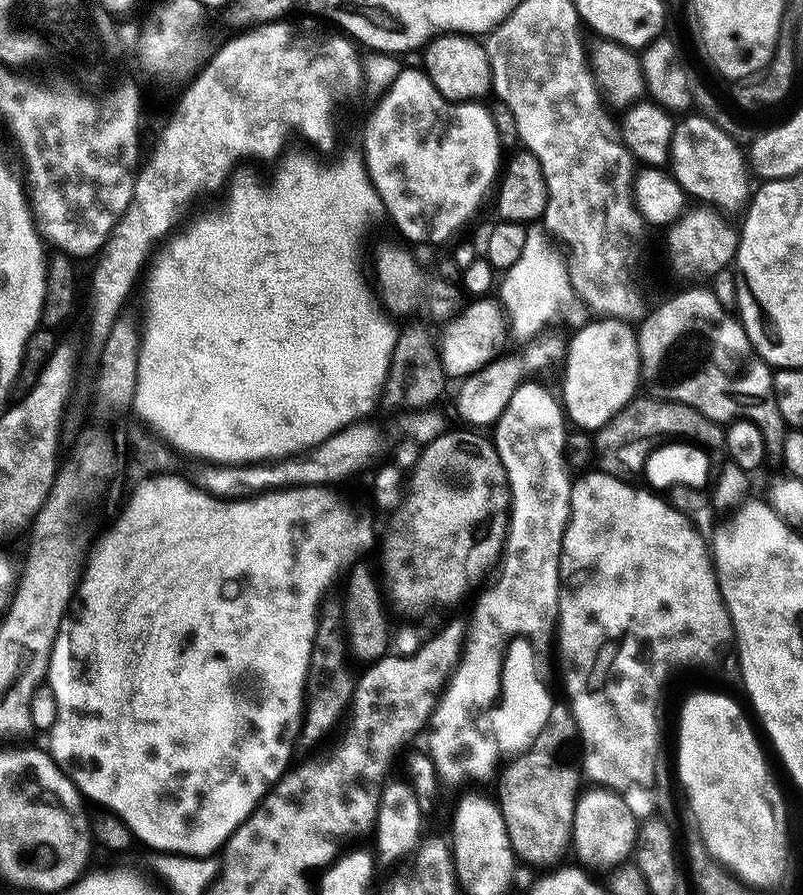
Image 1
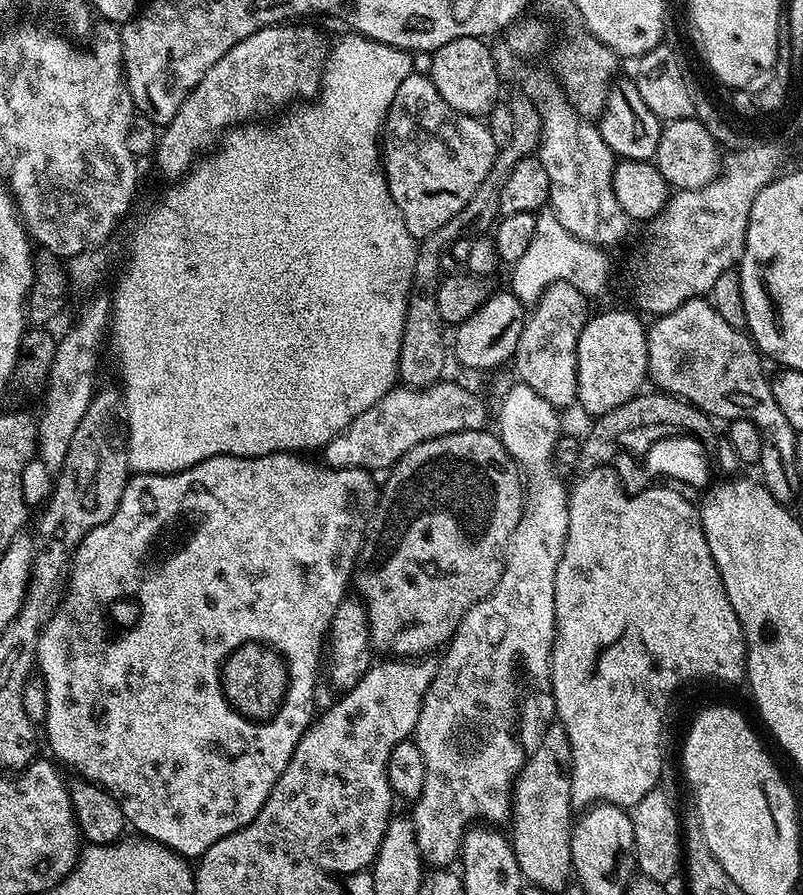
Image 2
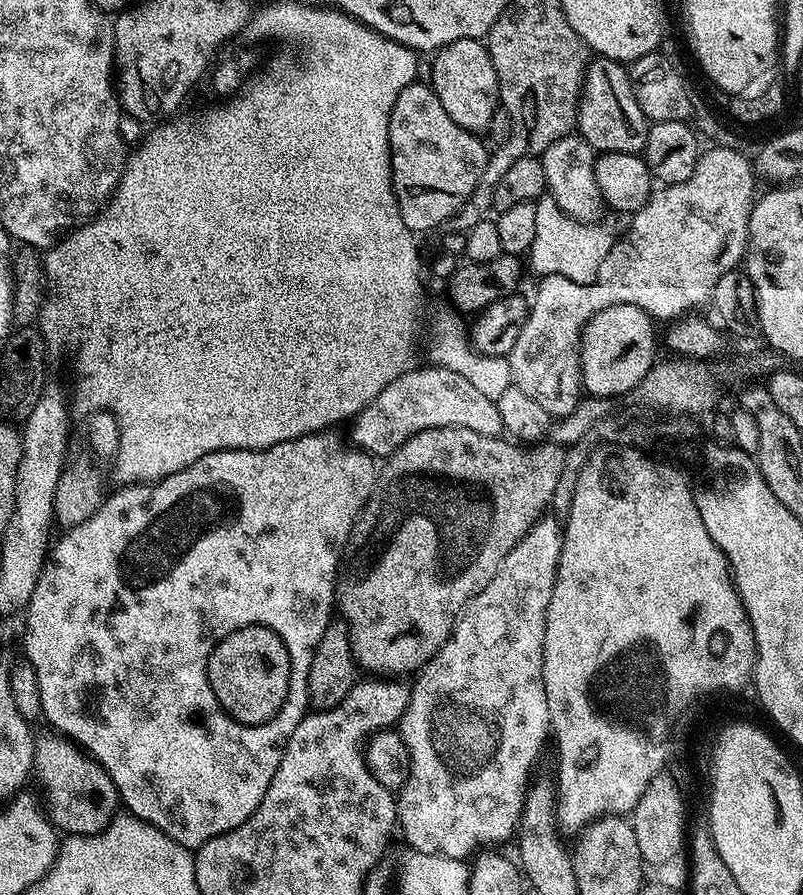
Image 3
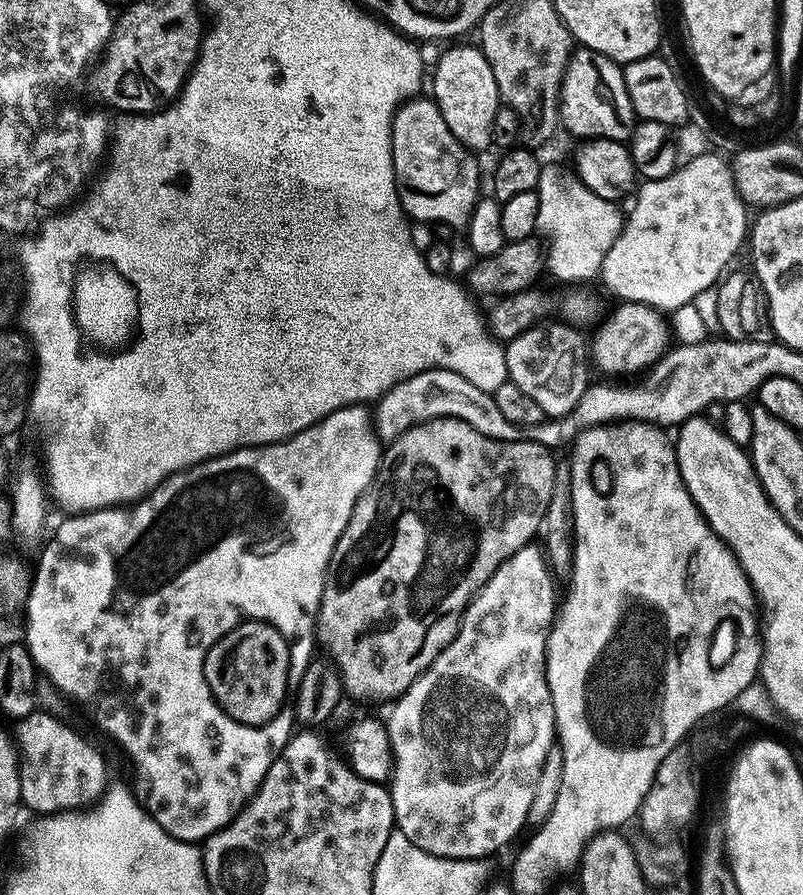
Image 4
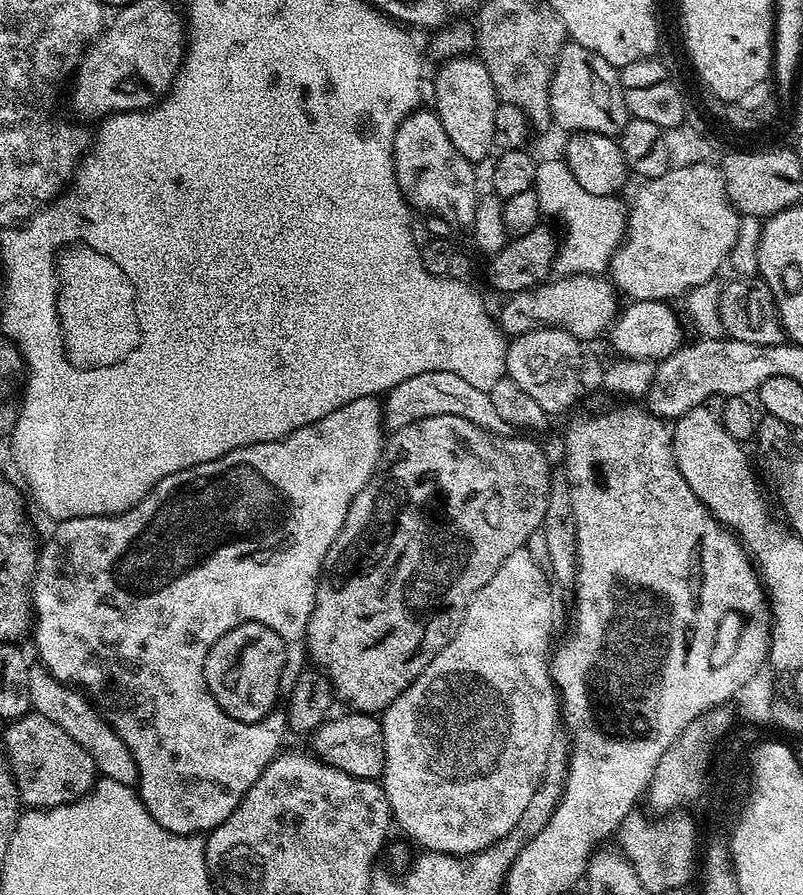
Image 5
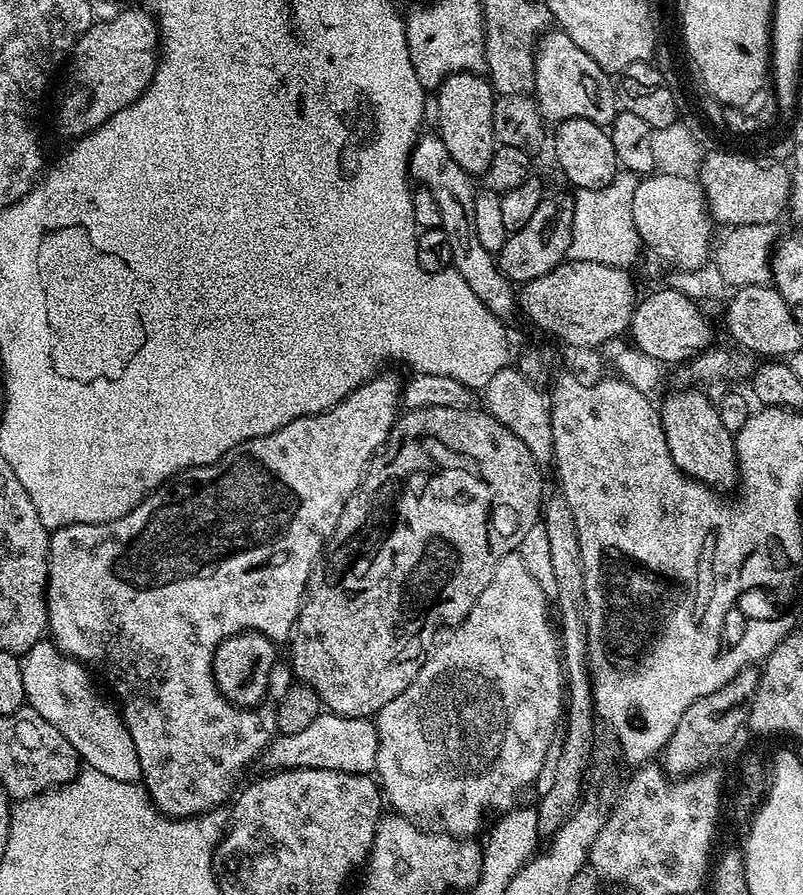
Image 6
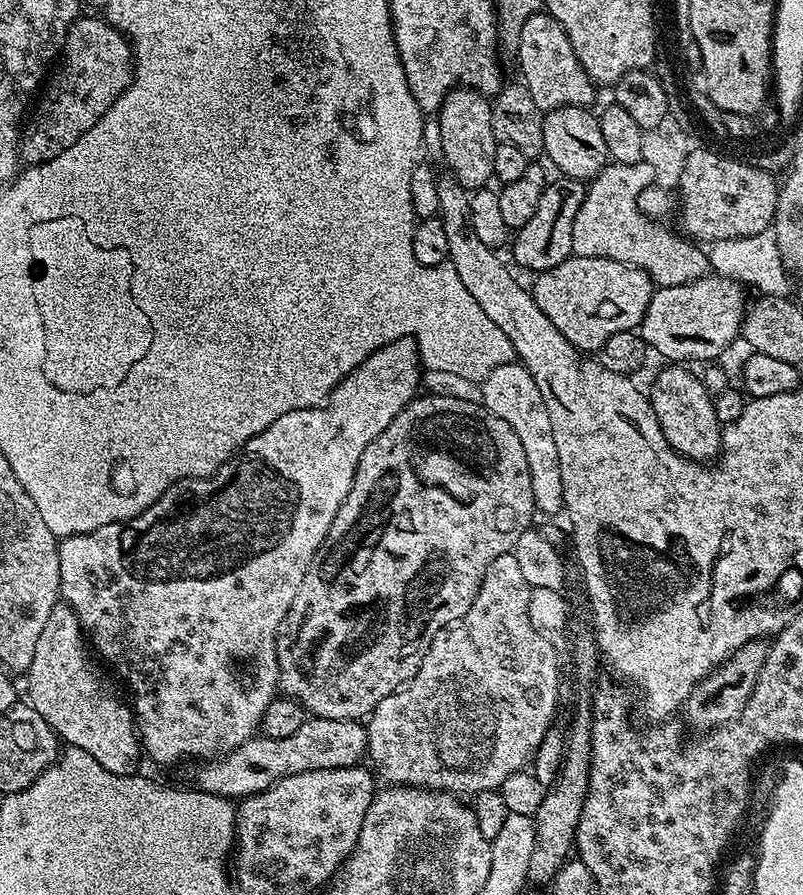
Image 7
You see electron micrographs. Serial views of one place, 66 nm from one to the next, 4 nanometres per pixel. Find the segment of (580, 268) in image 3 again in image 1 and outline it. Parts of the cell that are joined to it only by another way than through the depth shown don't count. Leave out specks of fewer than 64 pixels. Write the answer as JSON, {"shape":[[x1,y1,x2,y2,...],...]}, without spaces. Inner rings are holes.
{"shape":[[529,227,522,258,518,258,514,266,507,268,499,281,498,299,508,314,513,337,531,338,537,335,559,312,560,304,573,299,572,279,568,277,569,261,560,257,560,252,555,246,557,247,553,237,543,227]]}

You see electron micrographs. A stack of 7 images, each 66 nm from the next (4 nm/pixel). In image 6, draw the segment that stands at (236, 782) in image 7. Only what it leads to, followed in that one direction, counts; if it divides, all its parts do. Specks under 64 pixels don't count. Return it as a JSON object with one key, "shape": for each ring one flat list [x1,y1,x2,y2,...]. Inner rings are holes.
{"shape":[[321,711,310,726,304,727,298,734,277,735,264,748,258,757,258,764,269,773,284,772,287,768,309,768,310,770,334,770,345,776,366,776,375,773,378,758,378,730,369,717,350,718,337,716,335,712]]}

